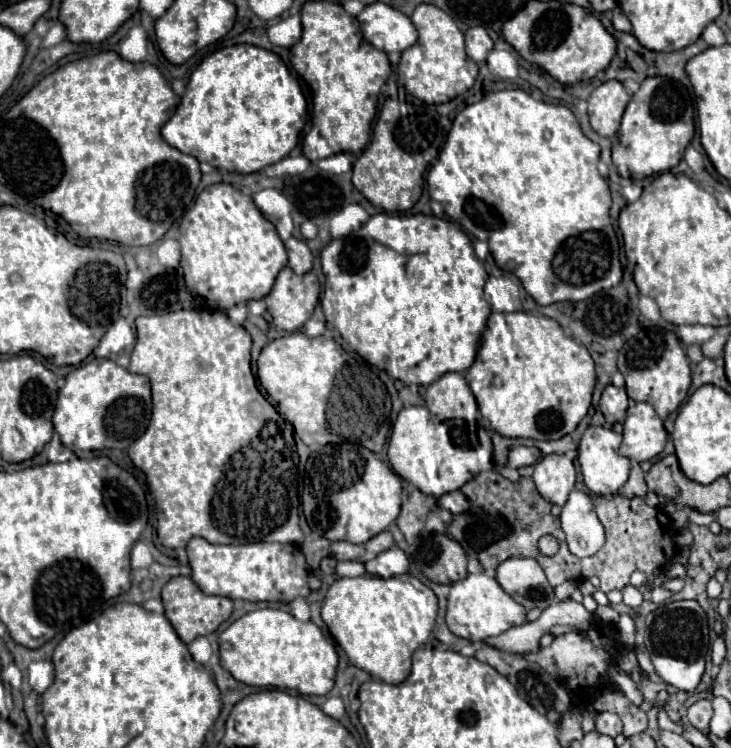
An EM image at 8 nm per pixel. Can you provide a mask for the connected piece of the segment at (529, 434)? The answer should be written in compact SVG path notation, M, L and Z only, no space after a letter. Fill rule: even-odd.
M492 312L476 362L464 372L464 378L476 396L481 414L480 426L486 426L508 438L558 440L574 432L578 422L588 414L592 390L596 384L596 370L588 350L574 338L566 336L556 320L548 316L532 316L526 312Z

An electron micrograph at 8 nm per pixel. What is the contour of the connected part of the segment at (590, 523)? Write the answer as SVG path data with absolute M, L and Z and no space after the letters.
M572 490L568 502L562 508L560 522L572 554L592 556L604 546L604 526L596 518L588 494Z

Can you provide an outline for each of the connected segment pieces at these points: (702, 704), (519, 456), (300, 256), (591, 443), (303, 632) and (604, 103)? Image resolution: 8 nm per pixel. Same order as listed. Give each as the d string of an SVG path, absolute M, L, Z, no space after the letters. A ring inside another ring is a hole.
M700 700L696 704L692 704L688 708L688 722L700 730L700 732L706 732L708 730L708 724L710 724L710 718L712 718L712 704L710 700Z
M516 446L508 454L508 464L514 466L514 468L522 468L522 466L536 464L538 458L540 458L540 450L536 446L532 446L532 448L528 448L528 446Z
M290 238L284 242L286 252L288 252L288 266L296 272L296 274L306 274L312 268L312 252L306 246L304 240L298 238Z
M590 426L582 440L580 440L580 448L578 448L578 462L580 462L580 470L584 476L584 484L588 486L590 492L594 494L616 494L620 486L624 486L624 482L628 480L630 474L630 460L624 458L618 448L620 448L622 436L608 430L608 428L600 428L600 426Z
M254 610L230 624L220 636L220 664L236 680L258 688L288 688L322 696L334 686L338 654L314 622L300 622L284 610Z
M608 80L594 88L594 92L588 98L588 116L590 126L600 136L614 136L620 128L620 118L630 102L630 94L618 80Z

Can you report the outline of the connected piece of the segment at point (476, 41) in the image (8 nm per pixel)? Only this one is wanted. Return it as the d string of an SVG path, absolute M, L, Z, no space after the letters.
M474 26L466 30L466 54L474 60L474 62L484 62L488 52L492 50L492 38L488 36L486 28L482 26Z

